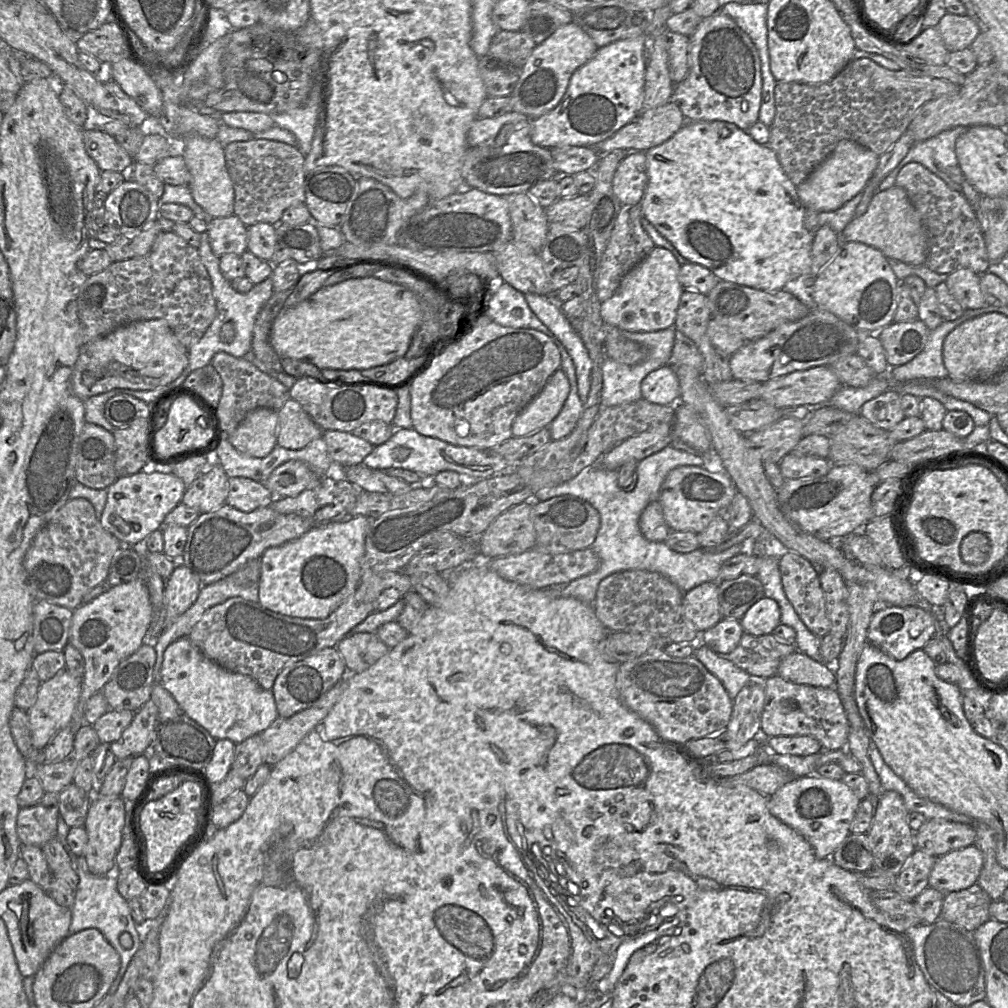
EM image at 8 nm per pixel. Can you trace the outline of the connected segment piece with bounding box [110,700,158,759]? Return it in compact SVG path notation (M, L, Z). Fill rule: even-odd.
M148 700L138 711L121 737L110 744L116 759L146 754L154 739L154 731L158 716L158 708L152 700Z

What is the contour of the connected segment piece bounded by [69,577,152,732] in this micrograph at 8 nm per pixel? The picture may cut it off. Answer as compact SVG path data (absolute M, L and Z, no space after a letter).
M141 577L128 583L116 585L109 591L95 598L90 603L81 604L73 611L69 642L74 645L82 654L85 660L84 675L82 678L82 689L79 701L75 707L71 727L78 730L84 721L84 707L90 697L103 689L110 680L119 663L136 652L147 639L147 631L152 620L152 605L148 587Z

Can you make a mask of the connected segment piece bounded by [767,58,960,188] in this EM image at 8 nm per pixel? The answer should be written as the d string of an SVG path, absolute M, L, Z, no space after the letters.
M868 58L852 60L826 83L777 82L774 89L776 112L767 145L776 153L784 172L797 188L839 141L854 141L881 156L906 132L922 105L944 95L954 95L959 89L960 86L947 80L914 76L905 70L888 70Z

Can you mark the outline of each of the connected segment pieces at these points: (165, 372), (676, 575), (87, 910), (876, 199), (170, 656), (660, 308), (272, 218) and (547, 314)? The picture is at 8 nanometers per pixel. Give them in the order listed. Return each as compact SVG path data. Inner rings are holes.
M165 320L137 321L81 346L72 372L72 390L80 399L116 388L151 391L176 380L187 364L188 349Z
M671 445L666 446L659 452L652 454L645 459L641 460L637 464L636 474L636 486L631 491L625 491L618 485L618 471L617 470L609 470L597 463L585 470L582 470L572 479L561 483L559 485L543 488L538 491L535 495L535 500L544 501L550 499L552 497L558 495L570 494L582 498L583 500L589 502L600 515L600 527L596 536L595 541L593 542L590 548L597 554L600 559L600 565L596 571L591 574L582 576L570 583L566 584L564 588L559 592L560 595L565 597L573 597L576 598L586 604L594 604L596 599L597 589L599 583L606 578L607 576L621 572L625 570L646 570L651 572L657 572L667 577L670 581L672 581L677 587L685 594L691 589L705 583L705 582L718 582L719 583L719 572L722 565L729 560L730 558L741 554L742 548L744 546L748 546L753 544L754 539L745 539L744 542L736 544L725 551L714 553L708 552L703 548L695 550L690 553L678 553L671 550L665 542L651 542L648 541L643 534L641 533L639 527L639 519L646 508L646 506L654 501L658 500L661 486L666 479L667 475L675 468L680 466L704 466L704 457L693 455L684 451L677 450L673 448Z
M59 816L57 821L57 839L62 843L66 851L69 853L71 863L79 876L79 883L74 893L74 904L71 909L72 919L69 928L69 935L89 928L98 929L103 934L105 939L118 952L120 956L120 968L108 992L110 995L112 995L118 989L130 961L140 949L144 940L144 931L134 922L130 914L130 908L127 900L119 893L117 889L117 875L119 871L114 871L113 874L106 875L91 874L86 867L84 857L77 856L70 852L67 843L69 829L70 827L66 824L63 817ZM123 932L128 932L132 936L133 945L129 949L123 948L119 941L119 937Z
M898 186L876 192L867 211L862 216L854 217L839 236L841 243L864 243L881 251L887 259L896 259L912 266L924 265L928 256L928 238L920 215L906 191Z
M182 637L167 647L161 667L161 684L184 712L216 740L229 739L235 745L239 744L249 737L260 735L278 717L272 690L264 690L253 678L228 671L208 659L188 637Z
M655 246L623 277L616 292L601 303L600 313L605 324L630 332L653 332L674 327L684 291L678 280L680 268L681 265L669 250Z
M252 138L228 144L224 147L224 155L235 192L233 214L247 228L261 222L274 225L286 209L305 203L305 157L296 147Z
M525 294L527 304L541 322L558 338L573 360L576 370L578 394L584 403L591 386L593 362L584 342L572 324L561 311L560 305L549 295Z

